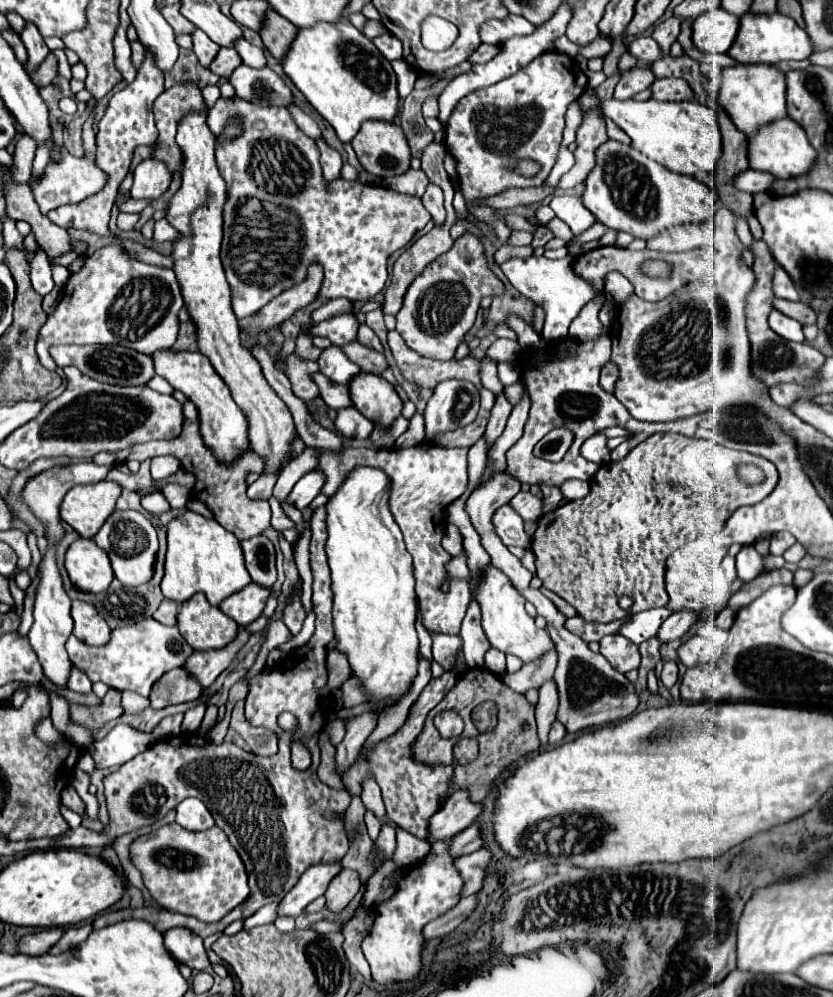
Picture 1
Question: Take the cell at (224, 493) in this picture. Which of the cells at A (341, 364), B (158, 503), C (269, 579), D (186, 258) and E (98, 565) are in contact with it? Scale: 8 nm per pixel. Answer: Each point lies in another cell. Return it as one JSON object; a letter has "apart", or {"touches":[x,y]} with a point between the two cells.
{"A":"apart","B":"apart","C":{"touches":[251,537]},"D":{"touches":[261,457]},"E":"apart"}

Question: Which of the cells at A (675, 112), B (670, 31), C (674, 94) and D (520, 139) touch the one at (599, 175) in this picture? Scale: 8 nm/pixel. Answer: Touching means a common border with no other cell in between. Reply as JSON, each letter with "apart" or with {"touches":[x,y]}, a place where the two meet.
{"A":{"touches":[660,162]},"B":"apart","C":"apart","D":"apart"}

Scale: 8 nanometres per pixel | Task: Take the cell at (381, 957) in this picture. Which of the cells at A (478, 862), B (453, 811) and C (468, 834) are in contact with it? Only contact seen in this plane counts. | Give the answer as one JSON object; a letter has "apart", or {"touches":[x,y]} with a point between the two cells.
{"A":{"touches":[460,875]},"B":{"touches":[441,840]},"C":{"touches":[448,850]}}

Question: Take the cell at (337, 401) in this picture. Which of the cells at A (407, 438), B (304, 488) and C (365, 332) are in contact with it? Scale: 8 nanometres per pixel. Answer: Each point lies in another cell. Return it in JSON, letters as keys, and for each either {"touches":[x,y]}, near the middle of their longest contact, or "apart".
{"A":"apart","B":"apart","C":"apart"}

